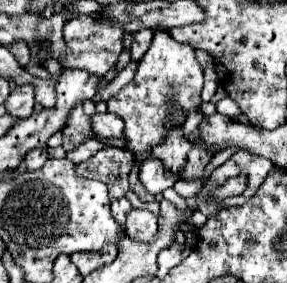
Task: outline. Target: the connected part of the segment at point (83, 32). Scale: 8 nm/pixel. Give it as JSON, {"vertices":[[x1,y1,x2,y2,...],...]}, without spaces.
{"vertices":[[78,16,78,18,70,20,64,26,64,42,66,42,66,52,64,52,60,64,64,68,84,68,96,76,104,76,114,66,114,62,118,60,118,56,124,48,120,26,94,22,94,18,90,18,90,16]]}

